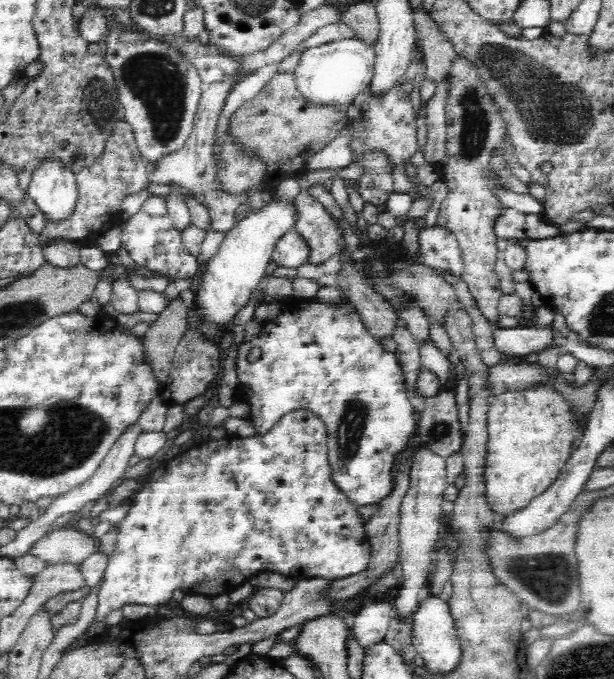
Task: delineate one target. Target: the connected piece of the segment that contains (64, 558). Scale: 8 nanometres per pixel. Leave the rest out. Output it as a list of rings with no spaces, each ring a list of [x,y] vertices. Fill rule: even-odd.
[[[76,528],[50,531],[37,540],[30,550],[46,563],[68,563],[70,566],[82,564],[94,552],[98,552],[97,538]]]

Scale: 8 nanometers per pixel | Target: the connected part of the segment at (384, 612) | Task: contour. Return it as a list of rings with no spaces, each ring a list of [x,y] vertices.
[[[388,600],[374,601],[351,618],[352,635],[360,649],[366,651],[384,641],[392,609]]]

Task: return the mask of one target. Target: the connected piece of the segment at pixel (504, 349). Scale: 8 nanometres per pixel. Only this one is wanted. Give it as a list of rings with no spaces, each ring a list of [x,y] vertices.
[[[530,324],[512,328],[493,327],[494,348],[507,357],[524,358],[528,354],[537,353],[546,345],[552,345],[553,329],[552,326],[539,328]]]

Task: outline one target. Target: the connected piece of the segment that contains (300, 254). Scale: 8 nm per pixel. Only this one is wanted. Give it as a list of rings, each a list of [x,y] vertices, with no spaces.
[[[292,228],[276,242],[271,260],[284,268],[300,268],[300,266],[309,263],[310,256],[312,256],[310,244],[295,228]]]

